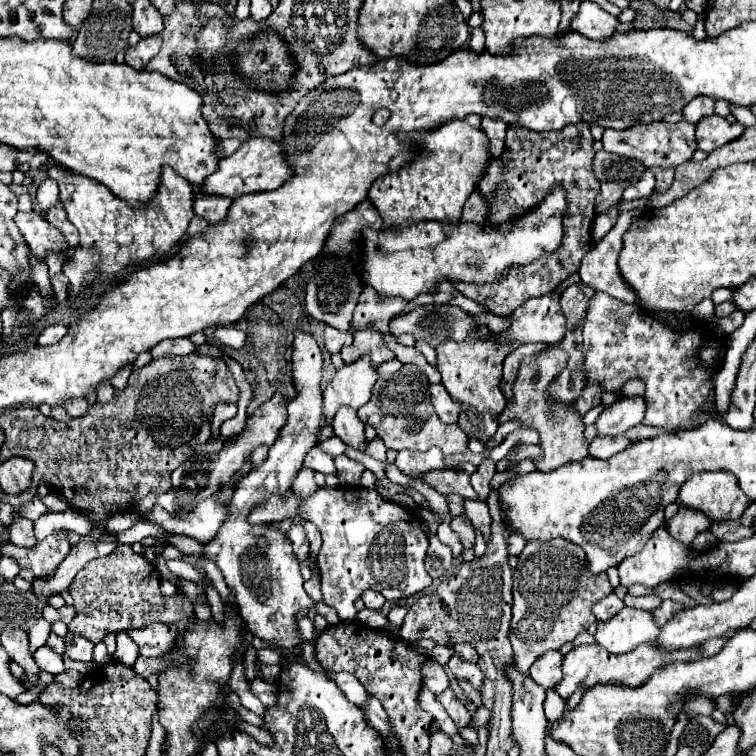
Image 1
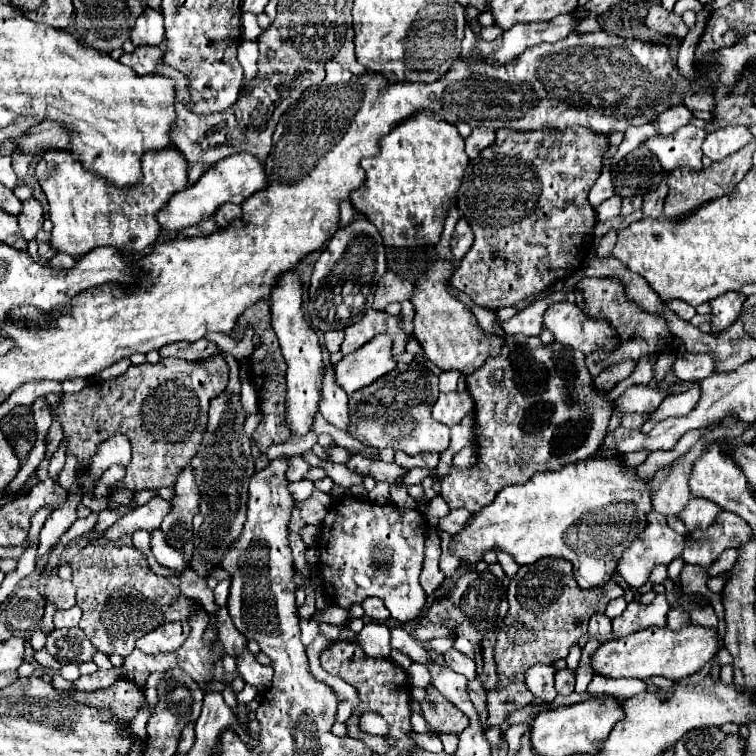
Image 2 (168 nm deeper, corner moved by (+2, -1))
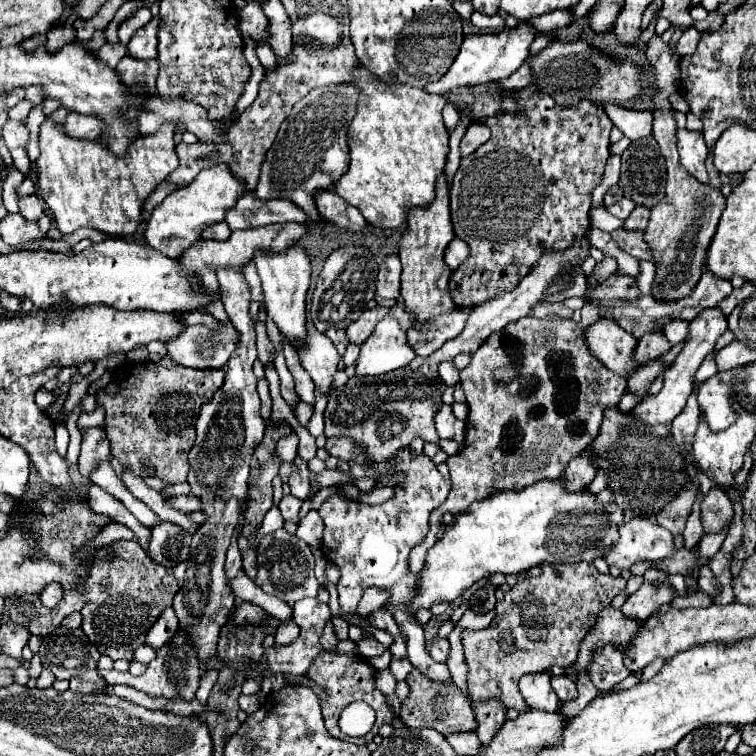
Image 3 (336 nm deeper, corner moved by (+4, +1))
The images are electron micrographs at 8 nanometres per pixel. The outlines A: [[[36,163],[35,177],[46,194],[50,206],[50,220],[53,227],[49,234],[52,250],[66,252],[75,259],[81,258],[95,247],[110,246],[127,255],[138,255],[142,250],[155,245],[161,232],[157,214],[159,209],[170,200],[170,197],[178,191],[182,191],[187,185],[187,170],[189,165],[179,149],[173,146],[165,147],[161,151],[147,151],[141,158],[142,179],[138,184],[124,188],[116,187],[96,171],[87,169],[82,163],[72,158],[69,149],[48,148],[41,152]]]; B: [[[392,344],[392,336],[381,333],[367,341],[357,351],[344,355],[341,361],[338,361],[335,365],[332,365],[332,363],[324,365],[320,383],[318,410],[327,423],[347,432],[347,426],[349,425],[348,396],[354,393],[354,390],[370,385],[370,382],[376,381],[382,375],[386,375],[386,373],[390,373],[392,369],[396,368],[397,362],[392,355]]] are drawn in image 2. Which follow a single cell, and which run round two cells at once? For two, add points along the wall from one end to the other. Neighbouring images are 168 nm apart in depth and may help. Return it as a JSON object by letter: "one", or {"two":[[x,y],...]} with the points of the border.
{"A":"one","B":{"two":[[335,365],[335,380],[349,395]]}}

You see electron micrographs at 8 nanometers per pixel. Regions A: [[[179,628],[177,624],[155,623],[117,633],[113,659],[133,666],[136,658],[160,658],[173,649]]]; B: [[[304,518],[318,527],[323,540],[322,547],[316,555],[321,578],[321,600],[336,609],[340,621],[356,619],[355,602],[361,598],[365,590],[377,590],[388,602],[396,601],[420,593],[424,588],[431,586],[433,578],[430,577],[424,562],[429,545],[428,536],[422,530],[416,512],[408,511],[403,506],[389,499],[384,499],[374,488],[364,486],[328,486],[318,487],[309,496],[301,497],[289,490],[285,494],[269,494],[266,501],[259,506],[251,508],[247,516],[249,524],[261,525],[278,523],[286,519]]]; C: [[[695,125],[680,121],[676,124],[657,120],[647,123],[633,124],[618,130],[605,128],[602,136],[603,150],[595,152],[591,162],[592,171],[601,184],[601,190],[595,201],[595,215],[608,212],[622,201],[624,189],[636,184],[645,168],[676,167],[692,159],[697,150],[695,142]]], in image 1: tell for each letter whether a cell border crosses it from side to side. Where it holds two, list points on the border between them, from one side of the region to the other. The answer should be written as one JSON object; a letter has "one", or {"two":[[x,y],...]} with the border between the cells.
{"A":{"two":[[125,631],[138,648],[139,655]]},"B":"one","C":{"two":[[603,149],[631,157],[645,167]]}}

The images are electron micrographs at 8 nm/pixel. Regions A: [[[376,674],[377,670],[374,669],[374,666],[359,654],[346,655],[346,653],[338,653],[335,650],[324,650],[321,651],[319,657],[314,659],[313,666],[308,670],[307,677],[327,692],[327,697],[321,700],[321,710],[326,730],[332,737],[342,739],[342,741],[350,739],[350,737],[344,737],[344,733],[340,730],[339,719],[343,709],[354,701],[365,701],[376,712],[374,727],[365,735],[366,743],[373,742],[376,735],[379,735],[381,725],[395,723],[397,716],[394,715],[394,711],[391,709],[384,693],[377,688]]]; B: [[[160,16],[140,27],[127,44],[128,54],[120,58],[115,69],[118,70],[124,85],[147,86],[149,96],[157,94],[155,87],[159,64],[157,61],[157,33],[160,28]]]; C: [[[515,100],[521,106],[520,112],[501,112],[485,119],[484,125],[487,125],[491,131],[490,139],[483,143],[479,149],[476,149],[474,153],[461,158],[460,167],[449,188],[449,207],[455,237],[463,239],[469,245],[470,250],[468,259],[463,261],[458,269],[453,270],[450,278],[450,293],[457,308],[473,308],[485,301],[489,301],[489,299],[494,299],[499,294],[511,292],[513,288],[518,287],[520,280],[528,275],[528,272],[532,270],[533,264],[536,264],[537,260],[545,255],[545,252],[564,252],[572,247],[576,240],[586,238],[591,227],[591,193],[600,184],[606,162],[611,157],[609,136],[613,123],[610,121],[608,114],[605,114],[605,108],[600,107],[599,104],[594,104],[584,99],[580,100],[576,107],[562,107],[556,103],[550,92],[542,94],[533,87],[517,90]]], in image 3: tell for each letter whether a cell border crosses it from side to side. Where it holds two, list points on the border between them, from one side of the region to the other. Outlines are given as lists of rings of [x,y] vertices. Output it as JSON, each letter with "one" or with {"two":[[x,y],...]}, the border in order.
{"A":"one","B":{"two":[[128,54],[135,58],[156,58]]},"C":"one"}

